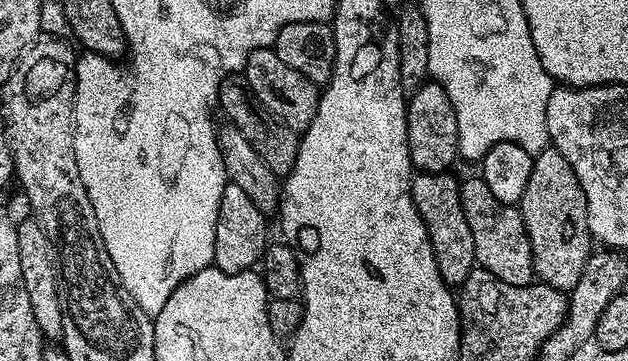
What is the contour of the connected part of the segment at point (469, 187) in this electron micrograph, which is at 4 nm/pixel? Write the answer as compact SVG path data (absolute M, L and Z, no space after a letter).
M482 176L464 177L459 184L459 195L461 208L465 208L469 232L473 232L476 263L482 269L493 272L497 280L505 280L505 284L529 286L536 281L533 248L529 244L529 232L525 232L518 205L497 200L497 196L489 192L489 184L485 184Z

